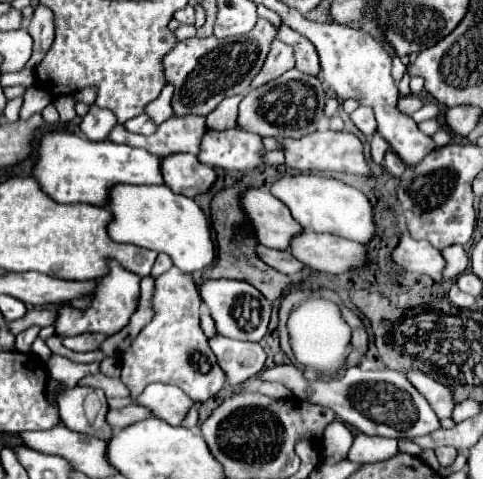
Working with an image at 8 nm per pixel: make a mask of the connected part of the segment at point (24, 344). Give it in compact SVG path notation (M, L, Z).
M30 326L28 330L20 332L20 334L16 336L16 350L20 350L20 352L30 352L30 346L32 346L32 342L36 340L38 330L40 330L38 326Z

